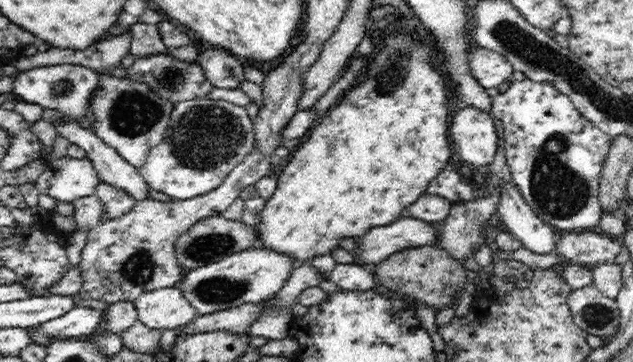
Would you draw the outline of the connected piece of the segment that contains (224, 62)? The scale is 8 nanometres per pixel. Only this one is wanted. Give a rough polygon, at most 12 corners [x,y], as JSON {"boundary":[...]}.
{"boundary":[[209,46],[199,63],[217,88],[237,90],[245,82],[243,63]]}

